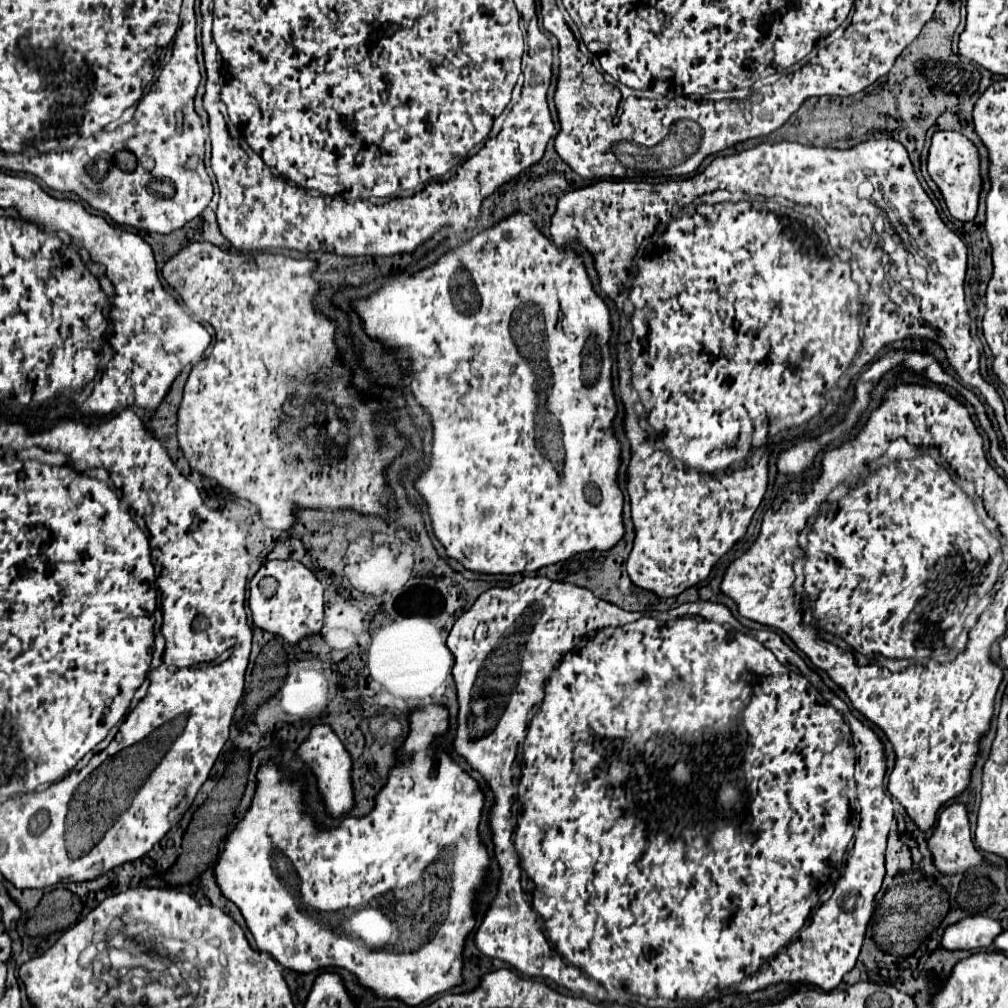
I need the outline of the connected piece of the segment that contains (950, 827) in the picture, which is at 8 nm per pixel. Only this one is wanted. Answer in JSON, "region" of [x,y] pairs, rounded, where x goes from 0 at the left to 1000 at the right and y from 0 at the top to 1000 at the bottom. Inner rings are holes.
{"region":[[[945,796],[934,806],[920,839],[926,849],[926,859],[934,867],[957,867],[977,855],[961,829],[959,802],[953,796]],[[941,804],[943,808],[939,808]]]}

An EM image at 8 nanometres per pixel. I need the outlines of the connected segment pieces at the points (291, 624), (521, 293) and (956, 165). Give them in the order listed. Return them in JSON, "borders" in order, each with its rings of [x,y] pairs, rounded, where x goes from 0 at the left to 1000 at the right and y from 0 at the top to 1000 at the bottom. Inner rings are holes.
{"borders":[[[[269,556],[261,560],[249,573],[247,585],[247,603],[253,623],[269,627],[289,641],[293,641],[303,631],[316,629],[320,615],[320,581],[299,558]]],[[[509,212],[503,220],[497,220],[491,226],[473,232],[465,242],[447,248],[432,264],[406,276],[386,278],[366,296],[354,298],[352,308],[360,317],[362,329],[370,335],[376,333],[384,343],[396,343],[398,353],[428,353],[428,387],[424,387],[424,391],[418,391],[416,397],[428,409],[430,450],[426,466],[416,474],[414,484],[426,502],[432,532],[438,536],[447,554],[453,554],[455,558],[459,558],[461,563],[469,567],[513,569],[531,567],[539,562],[559,558],[572,548],[598,548],[616,536],[620,526],[616,516],[618,490],[612,480],[614,438],[606,429],[606,419],[612,411],[612,403],[606,385],[606,351],[602,343],[606,333],[606,315],[600,300],[588,290],[584,274],[576,258],[570,256],[570,250],[553,246],[547,238],[533,230],[531,220],[525,214]],[[580,355],[590,355],[590,361],[580,361]]],[[[932,129],[924,137],[920,169],[926,181],[932,185],[934,192],[938,194],[938,202],[945,216],[949,218],[965,218],[969,212],[971,190],[973,190],[973,175],[971,175],[971,157],[969,147],[951,131]]]]}

